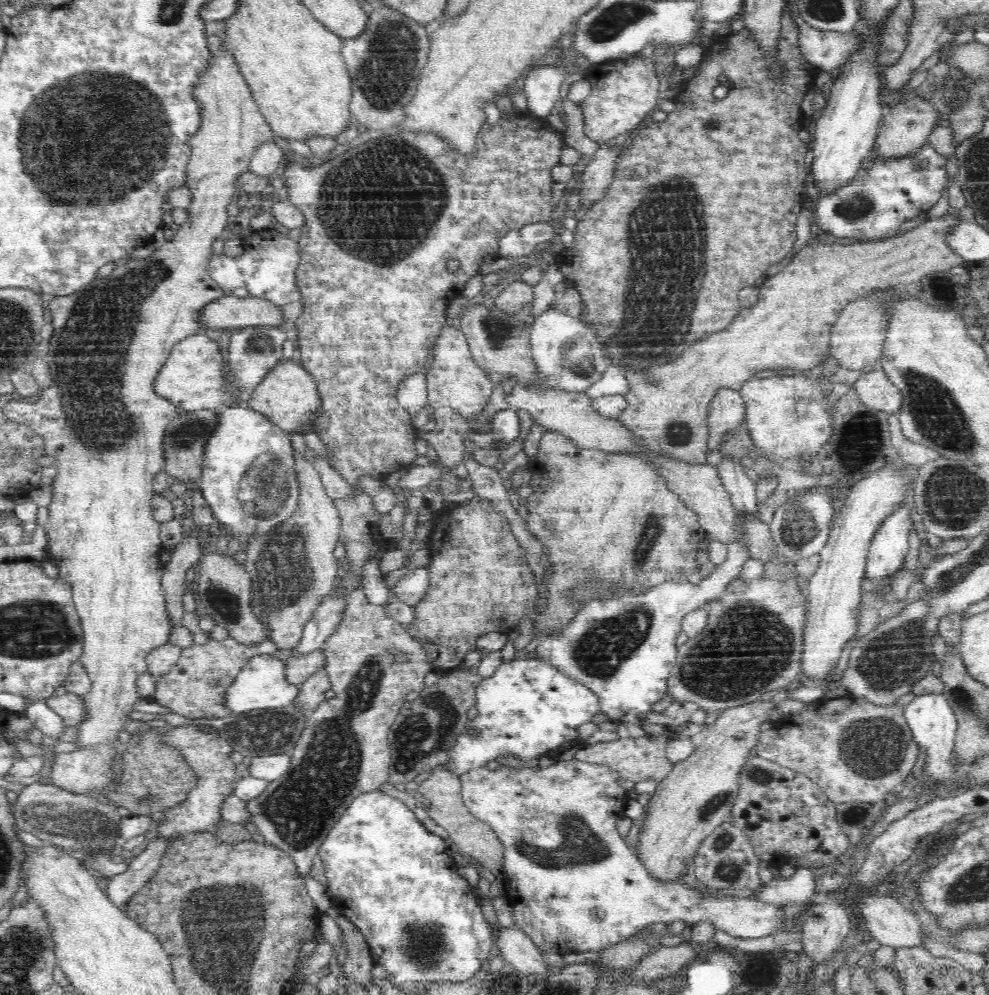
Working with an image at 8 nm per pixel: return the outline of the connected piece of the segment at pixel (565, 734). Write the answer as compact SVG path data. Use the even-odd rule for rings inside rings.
M523 654L507 663L502 663L492 676L483 677L481 683L476 687L475 699L478 715L474 720L469 720L468 726L476 729L476 736L468 734L467 729L460 732L460 736L456 736L456 744L448 752L448 760L444 764L448 770L458 776L467 773L470 769L482 767L490 760L496 761L504 754L524 760L537 758L541 762L556 758L566 742L572 744L574 741L579 744L575 728L580 724L591 722L592 717L599 712L599 700L589 688L558 672L551 664Z

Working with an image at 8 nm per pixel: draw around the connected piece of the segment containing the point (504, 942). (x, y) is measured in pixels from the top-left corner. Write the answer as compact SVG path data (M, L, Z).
M516 924L511 927L499 926L496 931L496 945L506 962L520 970L526 976L530 974L548 974L545 956L539 952L536 944Z

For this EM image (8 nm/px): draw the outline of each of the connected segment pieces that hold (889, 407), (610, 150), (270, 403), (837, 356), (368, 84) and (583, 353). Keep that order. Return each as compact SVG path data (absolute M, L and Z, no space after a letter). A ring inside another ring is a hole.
M879 367L874 371L856 375L851 382L860 402L870 408L896 414L902 406L902 395Z
M599 143L600 148L593 154L592 160L581 172L580 195L581 206L588 208L601 199L607 186L612 182L615 167L621 155L621 148Z
M282 360L250 395L249 409L264 414L286 432L310 432L320 418L322 400L315 381L301 364L291 360Z
M880 288L866 298L852 300L839 312L838 320L830 327L829 345L832 363L838 362L838 368L863 370L868 364L882 359L882 342L887 319L875 301L879 300L879 293L886 292L886 288Z
M377 3L369 13L369 24L356 39L343 39L342 58L353 80L350 112L356 122L362 122L367 131L388 130L388 126L405 120L405 108L417 91L418 78L429 56L431 42L428 27L421 25L400 11ZM362 104L396 104L396 106L358 106Z
M554 305L531 322L530 345L534 363L542 371L542 376L549 380L549 385L566 392L584 393L596 380L602 378L608 368L606 358L602 356L602 350L598 350L598 342L588 324L580 324L578 318L564 314Z

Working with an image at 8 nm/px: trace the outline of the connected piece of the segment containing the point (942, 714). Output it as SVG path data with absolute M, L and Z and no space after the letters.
M942 693L918 695L908 703L903 713L909 724L910 732L913 733L914 740L918 743L918 749L926 752L924 776L932 776L935 781L941 782L958 776L959 772L950 763L950 754L955 747L957 720L953 708L950 707L949 699Z

